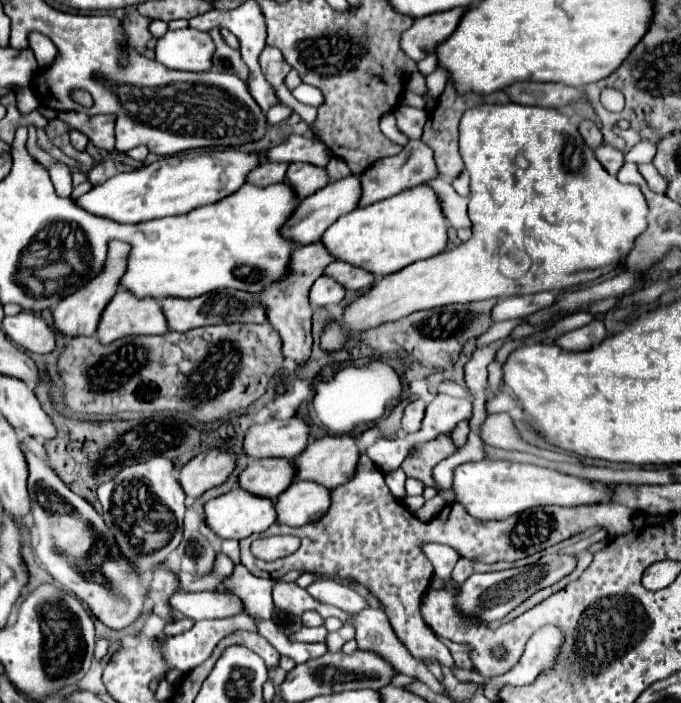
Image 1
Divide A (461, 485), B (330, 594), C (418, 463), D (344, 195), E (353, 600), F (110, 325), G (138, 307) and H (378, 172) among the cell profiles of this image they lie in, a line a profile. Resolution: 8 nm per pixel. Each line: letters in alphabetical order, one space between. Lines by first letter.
A
B E
C
D
F G
H

